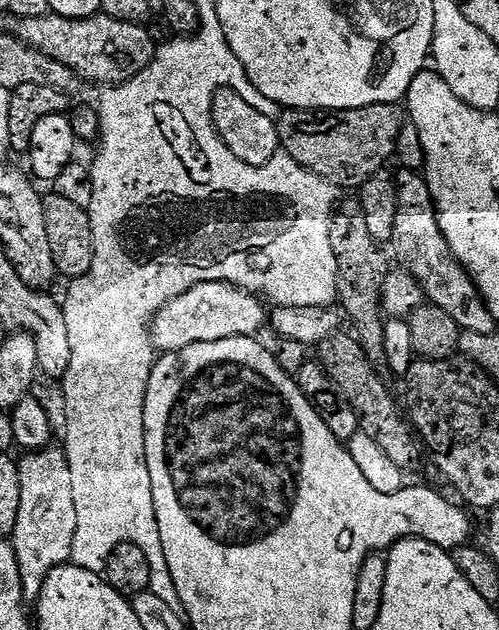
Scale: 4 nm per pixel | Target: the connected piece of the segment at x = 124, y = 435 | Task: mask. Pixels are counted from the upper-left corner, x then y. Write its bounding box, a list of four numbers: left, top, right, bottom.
[61,17,339,614]

